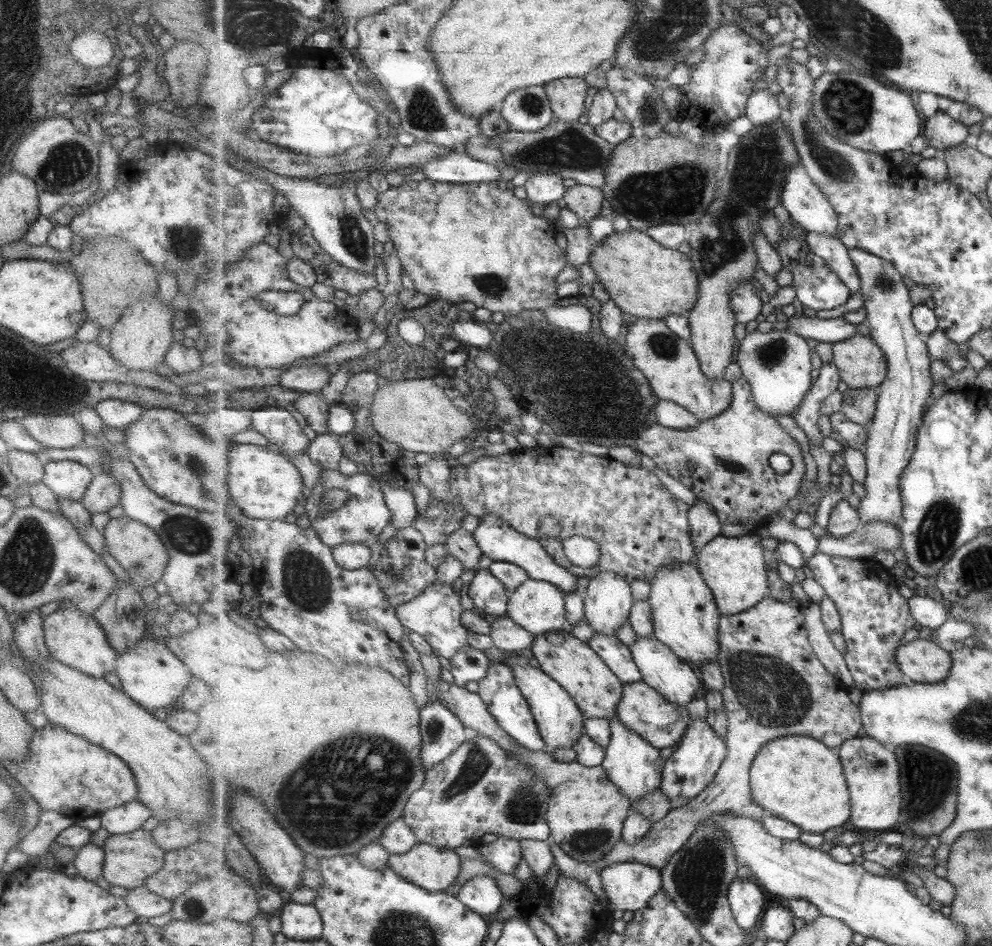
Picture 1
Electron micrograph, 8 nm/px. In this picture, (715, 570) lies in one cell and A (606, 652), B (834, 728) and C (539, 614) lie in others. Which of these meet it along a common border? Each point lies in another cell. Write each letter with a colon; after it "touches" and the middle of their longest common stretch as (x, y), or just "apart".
A: apart
B: touches (746, 609)
C: apart

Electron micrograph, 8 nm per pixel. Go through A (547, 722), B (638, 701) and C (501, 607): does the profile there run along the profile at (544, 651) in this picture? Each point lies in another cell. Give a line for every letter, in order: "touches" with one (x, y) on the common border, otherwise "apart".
A: touches (558, 683)
B: touches (621, 699)
C: apart

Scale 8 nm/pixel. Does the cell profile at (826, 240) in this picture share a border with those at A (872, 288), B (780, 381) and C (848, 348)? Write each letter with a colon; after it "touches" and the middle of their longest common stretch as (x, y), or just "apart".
A: touches (856, 269)
B: apart
C: apart

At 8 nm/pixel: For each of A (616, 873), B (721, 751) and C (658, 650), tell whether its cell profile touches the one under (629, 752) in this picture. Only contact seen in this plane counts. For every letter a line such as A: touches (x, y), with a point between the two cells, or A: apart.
A: apart
B: touches (663, 774)
C: apart

